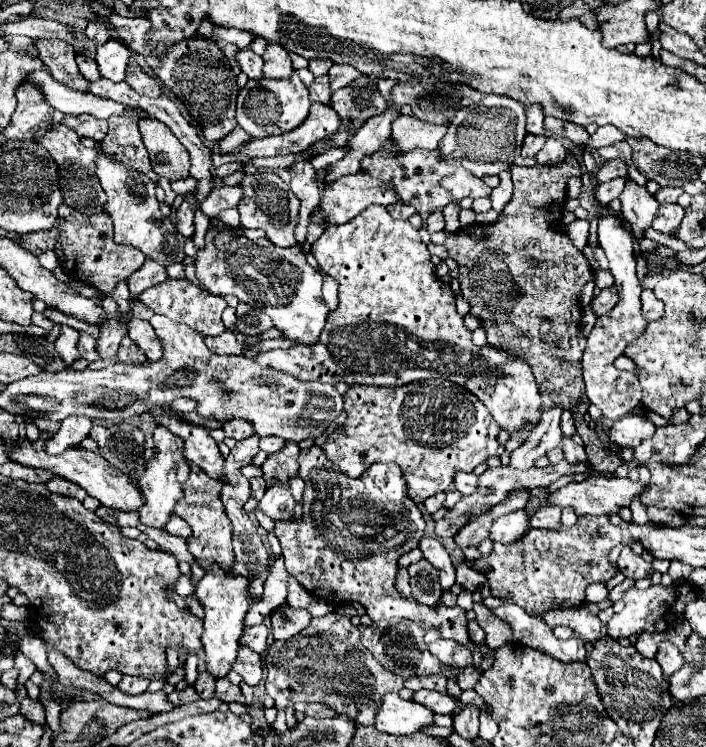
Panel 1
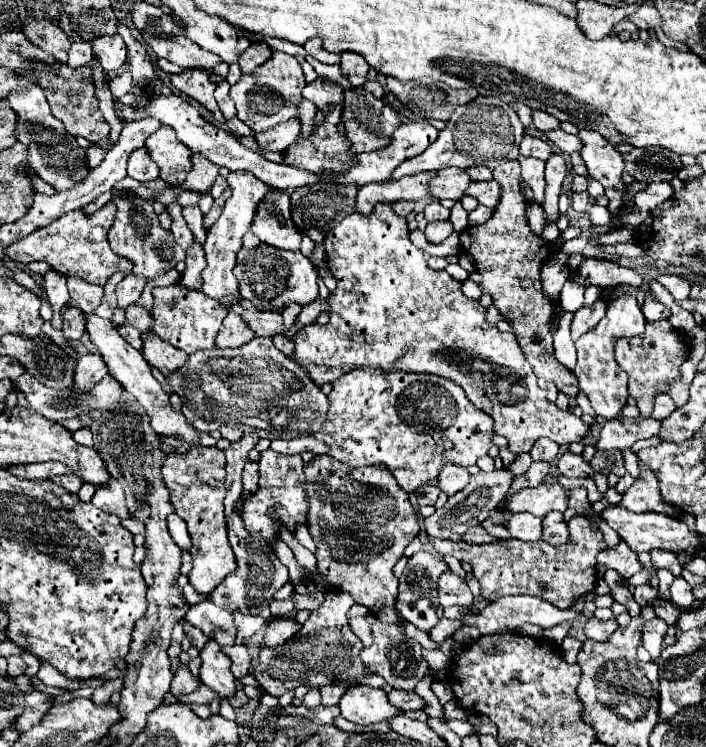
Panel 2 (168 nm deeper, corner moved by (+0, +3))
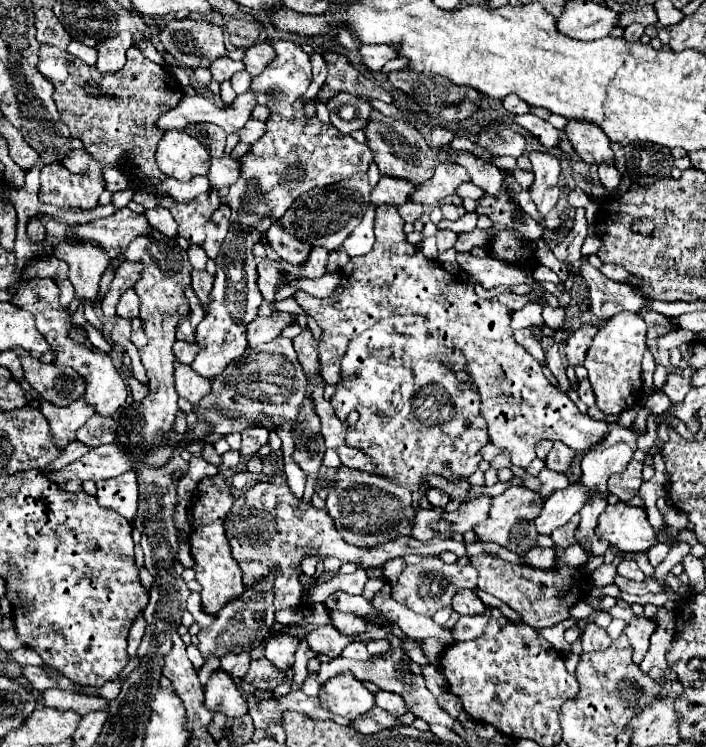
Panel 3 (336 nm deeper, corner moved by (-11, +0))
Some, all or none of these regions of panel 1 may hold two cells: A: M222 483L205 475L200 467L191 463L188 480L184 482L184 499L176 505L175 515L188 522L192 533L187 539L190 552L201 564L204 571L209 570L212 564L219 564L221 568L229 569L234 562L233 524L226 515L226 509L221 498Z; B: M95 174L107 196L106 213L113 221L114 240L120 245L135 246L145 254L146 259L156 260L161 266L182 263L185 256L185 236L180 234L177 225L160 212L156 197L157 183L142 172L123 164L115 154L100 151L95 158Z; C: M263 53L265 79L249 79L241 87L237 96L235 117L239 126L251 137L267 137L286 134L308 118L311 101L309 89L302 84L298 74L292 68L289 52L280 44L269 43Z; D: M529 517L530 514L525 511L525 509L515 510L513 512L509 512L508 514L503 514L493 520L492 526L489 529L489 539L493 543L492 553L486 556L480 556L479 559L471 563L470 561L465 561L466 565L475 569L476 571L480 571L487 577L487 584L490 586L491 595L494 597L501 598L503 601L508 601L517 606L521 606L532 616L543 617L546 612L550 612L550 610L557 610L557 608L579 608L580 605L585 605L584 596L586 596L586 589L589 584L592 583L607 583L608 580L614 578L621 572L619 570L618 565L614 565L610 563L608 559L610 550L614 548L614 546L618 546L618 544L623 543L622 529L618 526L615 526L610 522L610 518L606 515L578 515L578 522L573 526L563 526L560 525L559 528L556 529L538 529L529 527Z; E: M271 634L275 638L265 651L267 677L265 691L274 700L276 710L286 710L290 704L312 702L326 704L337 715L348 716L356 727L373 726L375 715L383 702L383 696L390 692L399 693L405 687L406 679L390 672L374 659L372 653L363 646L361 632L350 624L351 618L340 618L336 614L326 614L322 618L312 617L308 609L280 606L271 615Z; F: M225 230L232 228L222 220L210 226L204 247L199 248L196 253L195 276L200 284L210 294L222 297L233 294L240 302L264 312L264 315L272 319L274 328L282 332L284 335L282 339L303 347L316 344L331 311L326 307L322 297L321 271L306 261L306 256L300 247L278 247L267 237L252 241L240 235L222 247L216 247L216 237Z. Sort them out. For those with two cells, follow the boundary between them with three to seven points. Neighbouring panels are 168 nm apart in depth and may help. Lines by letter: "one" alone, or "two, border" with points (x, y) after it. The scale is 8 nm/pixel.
A: one
B: one
C: two, border (294, 71), (288, 79), (266, 78)
D: two, border (529, 527), (518, 539), (509, 543), (493, 543)
E: two, border (312, 617), (310, 622), (298, 634), (286, 639), (275, 639)
F: one

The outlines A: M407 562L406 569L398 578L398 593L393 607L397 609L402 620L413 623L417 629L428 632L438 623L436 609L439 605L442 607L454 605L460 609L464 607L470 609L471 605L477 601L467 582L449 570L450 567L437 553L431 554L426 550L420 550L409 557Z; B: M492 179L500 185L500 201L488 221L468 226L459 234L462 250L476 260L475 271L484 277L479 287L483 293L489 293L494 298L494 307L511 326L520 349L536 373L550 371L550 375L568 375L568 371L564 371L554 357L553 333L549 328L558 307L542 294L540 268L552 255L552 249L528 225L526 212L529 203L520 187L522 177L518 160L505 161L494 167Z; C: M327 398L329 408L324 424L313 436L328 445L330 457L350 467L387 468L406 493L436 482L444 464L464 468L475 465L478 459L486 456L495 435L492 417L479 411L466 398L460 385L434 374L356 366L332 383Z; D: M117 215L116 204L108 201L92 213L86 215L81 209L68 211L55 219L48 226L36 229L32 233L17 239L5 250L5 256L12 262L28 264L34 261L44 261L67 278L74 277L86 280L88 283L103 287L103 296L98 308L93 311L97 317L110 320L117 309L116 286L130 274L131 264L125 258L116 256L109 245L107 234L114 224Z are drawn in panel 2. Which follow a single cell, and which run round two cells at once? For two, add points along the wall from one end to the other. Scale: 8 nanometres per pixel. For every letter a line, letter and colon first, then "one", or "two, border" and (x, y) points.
A: two, border (448, 570), (437, 581), (436, 599), (439, 604)
B: one
C: one
D: two, border (127, 273), (120, 270), (115, 271), (105, 281), (103, 286)

